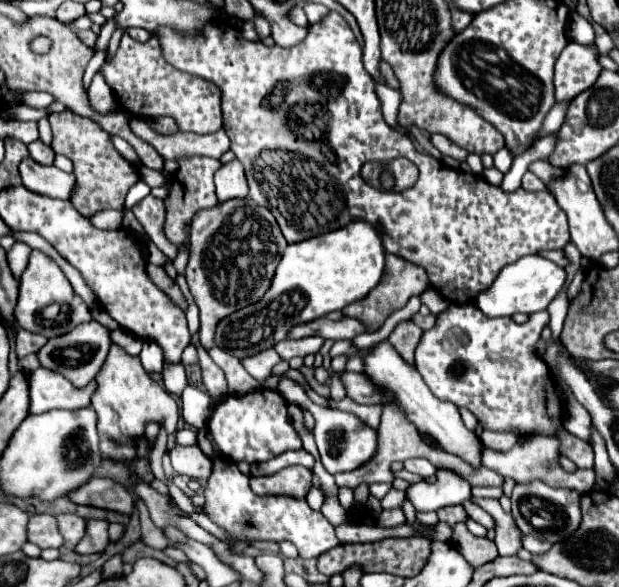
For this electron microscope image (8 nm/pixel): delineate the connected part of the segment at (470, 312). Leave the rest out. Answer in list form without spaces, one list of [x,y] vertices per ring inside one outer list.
[[[452,304],[438,316],[436,326],[424,332],[416,348],[416,368],[434,396],[458,408],[468,408],[484,428],[516,434],[554,434],[560,438],[560,454],[568,456],[578,468],[592,468],[594,452],[590,444],[562,428],[554,380],[544,360],[532,352],[548,322],[548,310],[532,314],[526,324],[516,324],[512,318],[488,318],[474,304]]]

